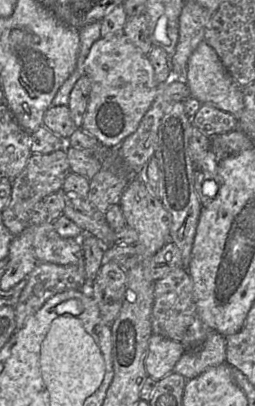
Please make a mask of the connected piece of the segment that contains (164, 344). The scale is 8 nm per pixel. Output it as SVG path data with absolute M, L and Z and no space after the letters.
M152 334L145 357L147 375L158 381L174 372L174 367L184 352L180 341Z

